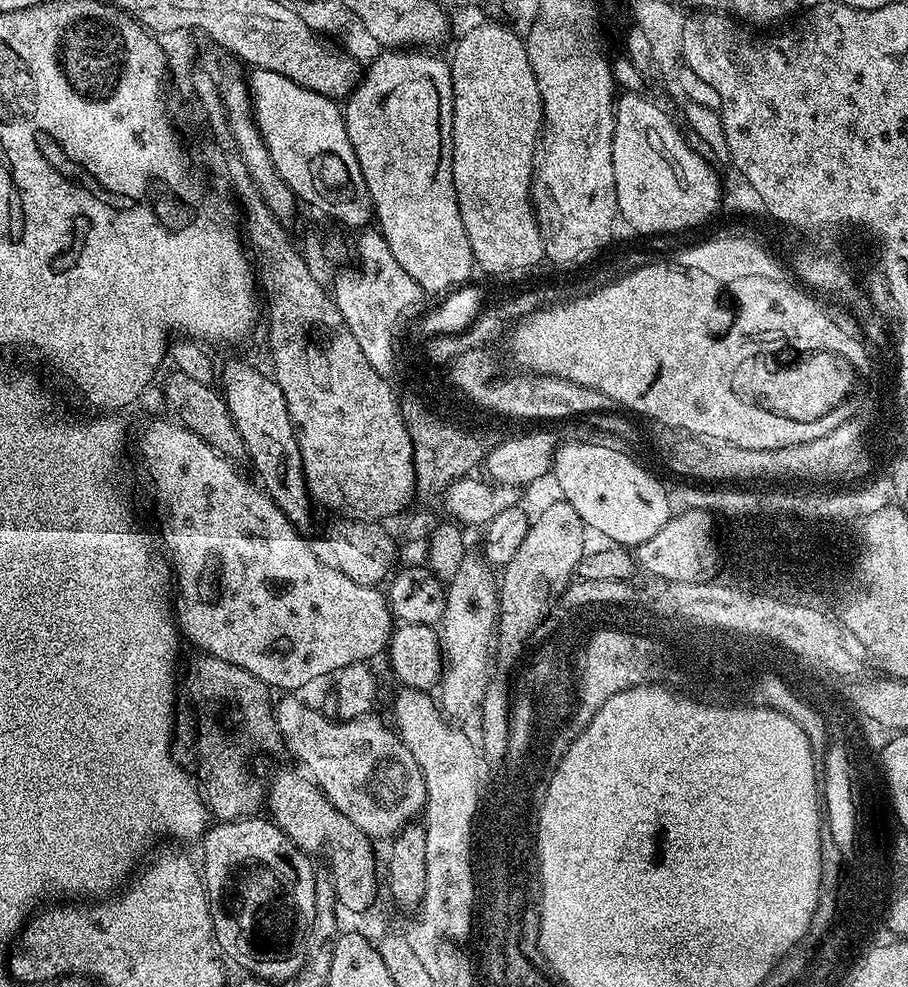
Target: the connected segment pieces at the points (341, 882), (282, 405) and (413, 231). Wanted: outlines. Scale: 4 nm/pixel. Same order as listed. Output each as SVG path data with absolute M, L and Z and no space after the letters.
M288 768L285 772L280 772L269 779L266 790L266 806L270 810L273 823L283 830L303 852L315 854L321 852L328 859L328 868L332 871L332 888L336 891L336 904L341 904L349 909L366 911L373 907L376 900L376 891L380 888L380 880L376 877L376 852L372 849L374 840L371 836L363 833L358 826L354 826L345 814L340 813L329 798L320 789L316 781L309 778L303 771Z
M232 360L224 369L221 367L218 372L218 384L222 389L222 395L229 408L233 424L247 448L247 459L252 460L253 470L260 475L259 483L272 501L283 510L289 522L298 529L305 529L312 518L311 506L313 507L314 504L311 493L308 491L308 484L305 482L301 448L298 446L296 430L288 413L286 398L282 394L282 390L276 385L275 379L271 375L263 376L254 365L247 364L244 360Z
M384 50L381 53L369 68L367 65L360 83L343 105L346 134L350 134L350 146L354 146L358 166L362 166L362 178L366 178L374 220L390 246L390 254L394 254L398 266L422 286L425 294L447 294L469 283L476 268L454 190L452 66L445 57L443 60L440 56L432 56L436 54L428 50Z

